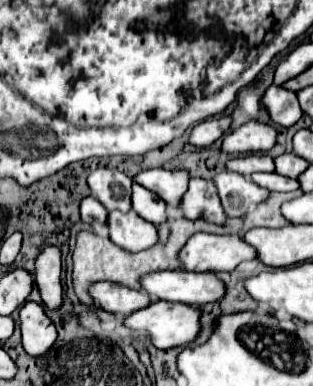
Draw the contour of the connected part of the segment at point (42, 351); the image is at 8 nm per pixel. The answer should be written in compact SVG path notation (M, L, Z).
M27 302L21 308L21 334L23 348L31 356L45 356L57 340L57 328L47 318L43 306Z

